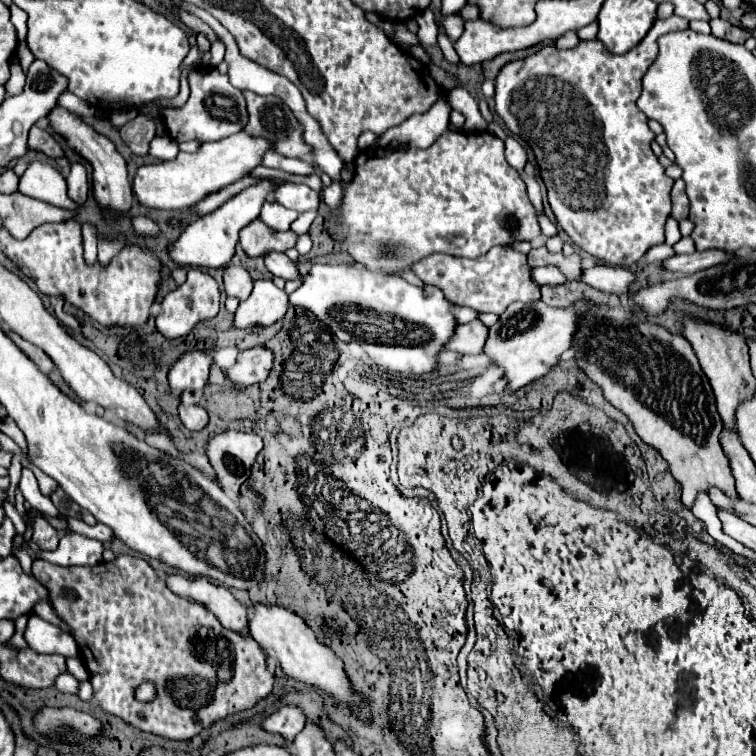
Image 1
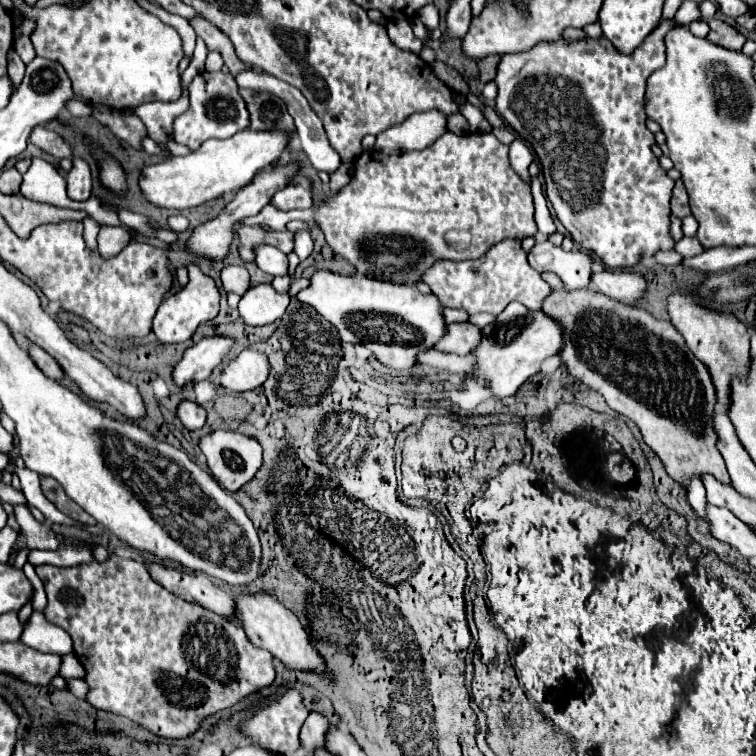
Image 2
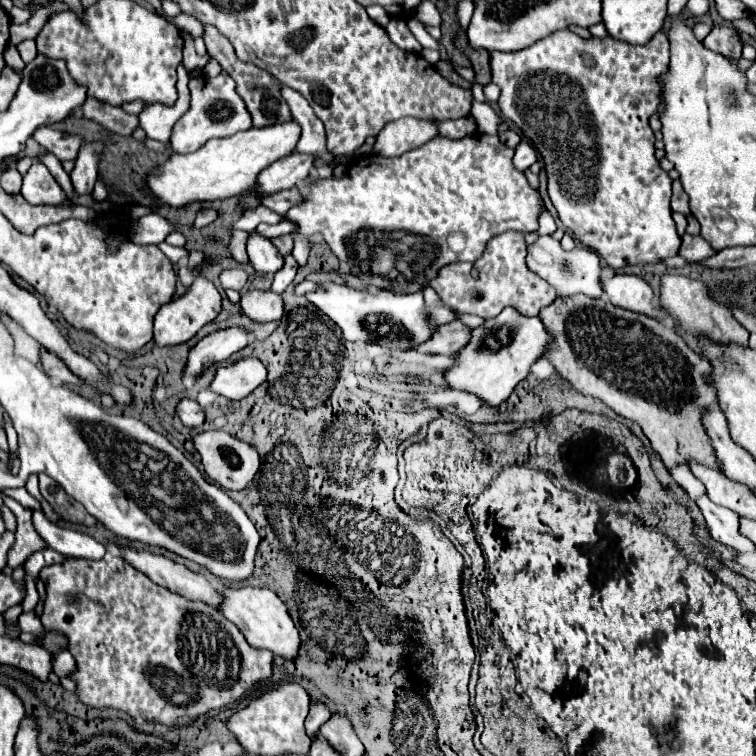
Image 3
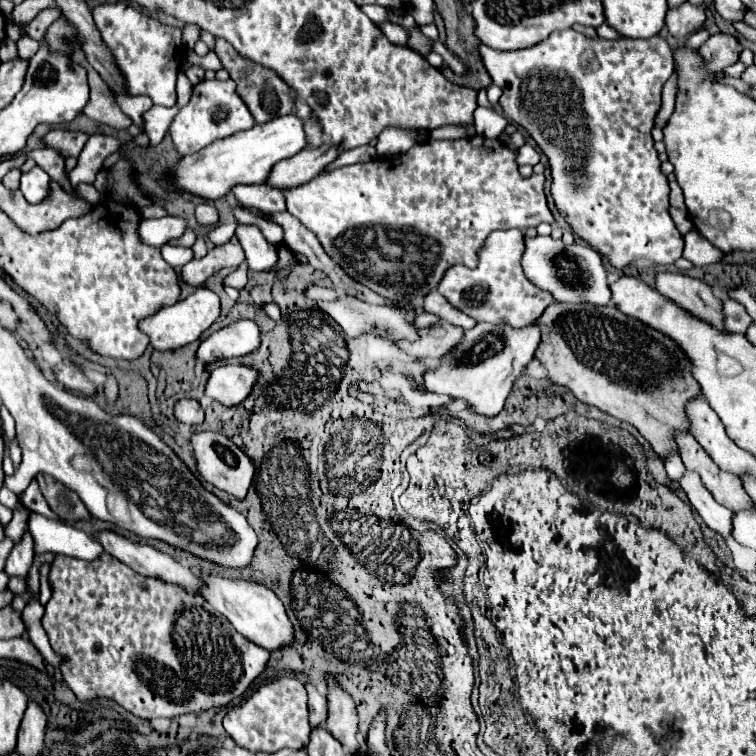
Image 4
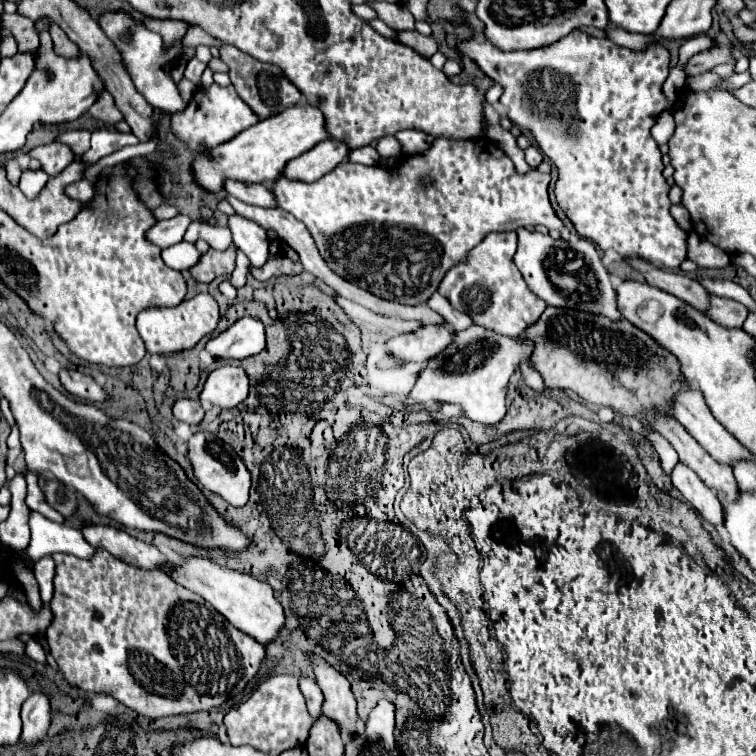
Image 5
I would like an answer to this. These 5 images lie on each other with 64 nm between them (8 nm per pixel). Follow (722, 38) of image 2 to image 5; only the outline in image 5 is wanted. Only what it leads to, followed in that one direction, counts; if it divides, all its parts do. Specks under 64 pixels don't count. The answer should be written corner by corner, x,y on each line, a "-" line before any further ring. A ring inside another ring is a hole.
720,44
718,48
710,48
710,50
704,50
704,52
696,54
696,56
692,56
686,62
684,72
686,72
686,76
704,74
704,72
708,72
714,66
728,62
730,58
732,58
732,48
728,48
726,44

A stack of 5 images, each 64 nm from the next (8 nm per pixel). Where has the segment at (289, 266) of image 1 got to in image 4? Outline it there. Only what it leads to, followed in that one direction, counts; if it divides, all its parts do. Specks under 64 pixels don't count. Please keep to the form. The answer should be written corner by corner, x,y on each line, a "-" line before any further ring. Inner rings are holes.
238,224
236,234
234,234
244,248
246,262
250,270
262,272
264,268
270,268
276,262
276,246
270,244
258,226
248,226
248,224

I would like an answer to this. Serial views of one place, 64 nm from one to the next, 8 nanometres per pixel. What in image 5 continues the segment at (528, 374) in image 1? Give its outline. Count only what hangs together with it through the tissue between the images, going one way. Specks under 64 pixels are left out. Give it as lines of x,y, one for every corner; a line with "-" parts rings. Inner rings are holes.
470,326
468,330
456,332
452,342
438,356
428,360
402,406
424,404
430,400
458,404
468,420
494,426
506,414
504,398
508,392
508,380
518,368
520,360
528,358
528,348
532,348
530,340
512,340
480,326

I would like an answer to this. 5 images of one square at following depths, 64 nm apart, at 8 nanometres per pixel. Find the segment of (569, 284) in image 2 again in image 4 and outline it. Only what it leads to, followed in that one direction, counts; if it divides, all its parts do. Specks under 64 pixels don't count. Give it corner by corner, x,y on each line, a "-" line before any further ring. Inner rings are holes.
534,236
534,238
524,238
524,252
522,252
522,270
524,276
540,290
546,290
552,294
554,302
568,302
574,304
574,300
584,300
594,306
610,306
612,302
612,292
606,282
606,270
602,266
600,254
590,246
590,244
578,244
574,242
572,246
564,246
562,240
554,240
552,236
-
556,256
566,256
568,258
568,268
572,272
564,272
556,264

